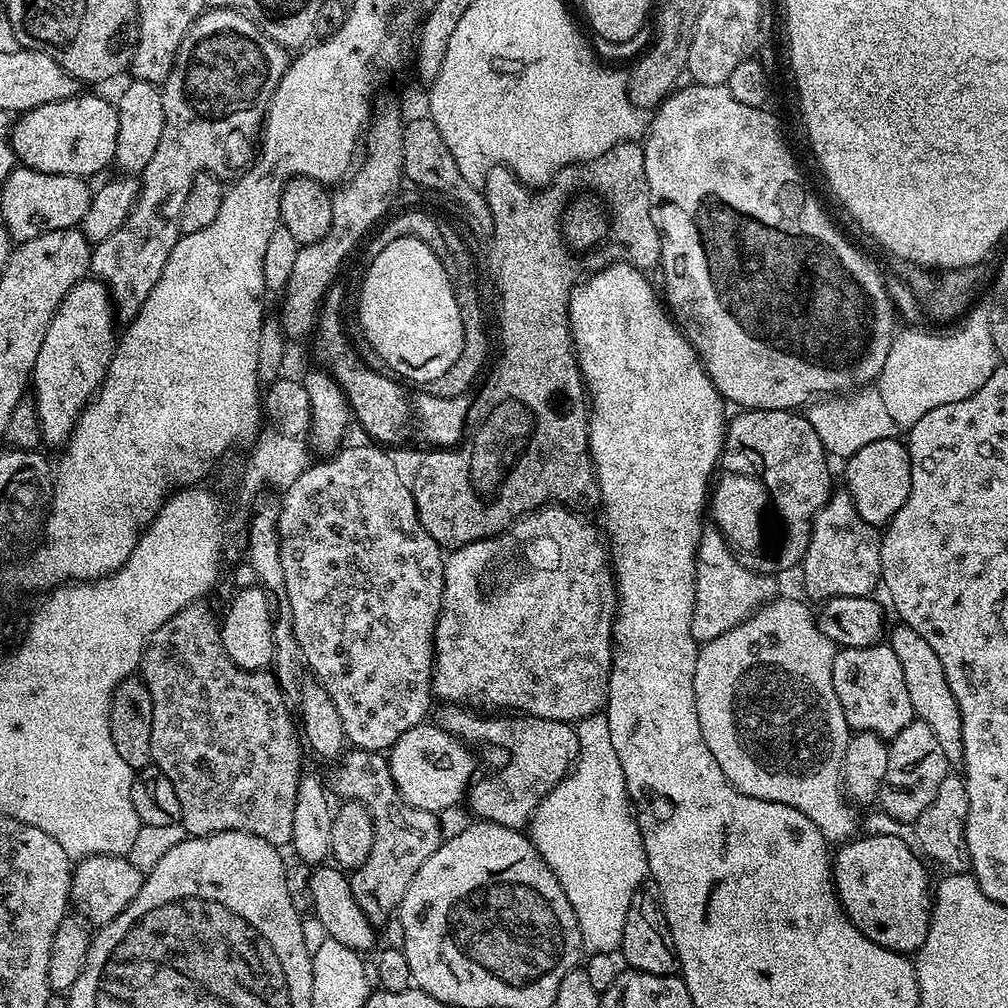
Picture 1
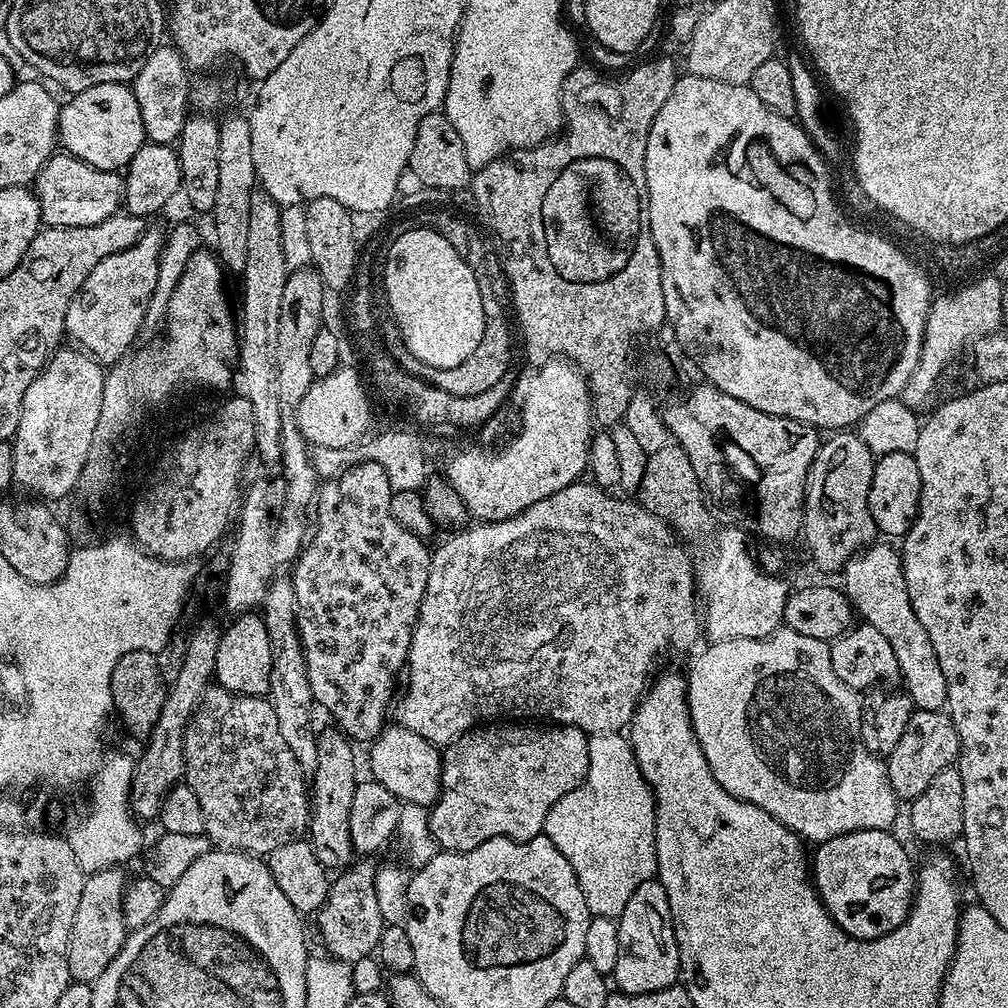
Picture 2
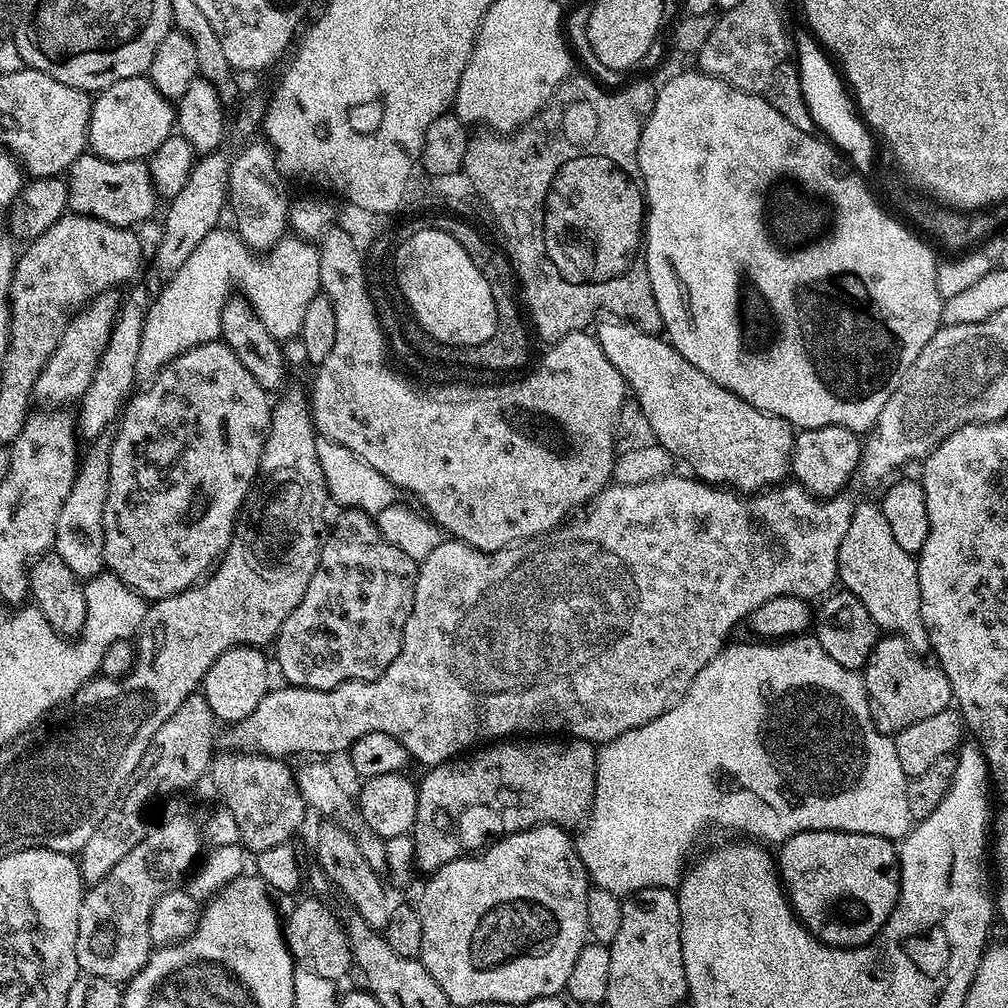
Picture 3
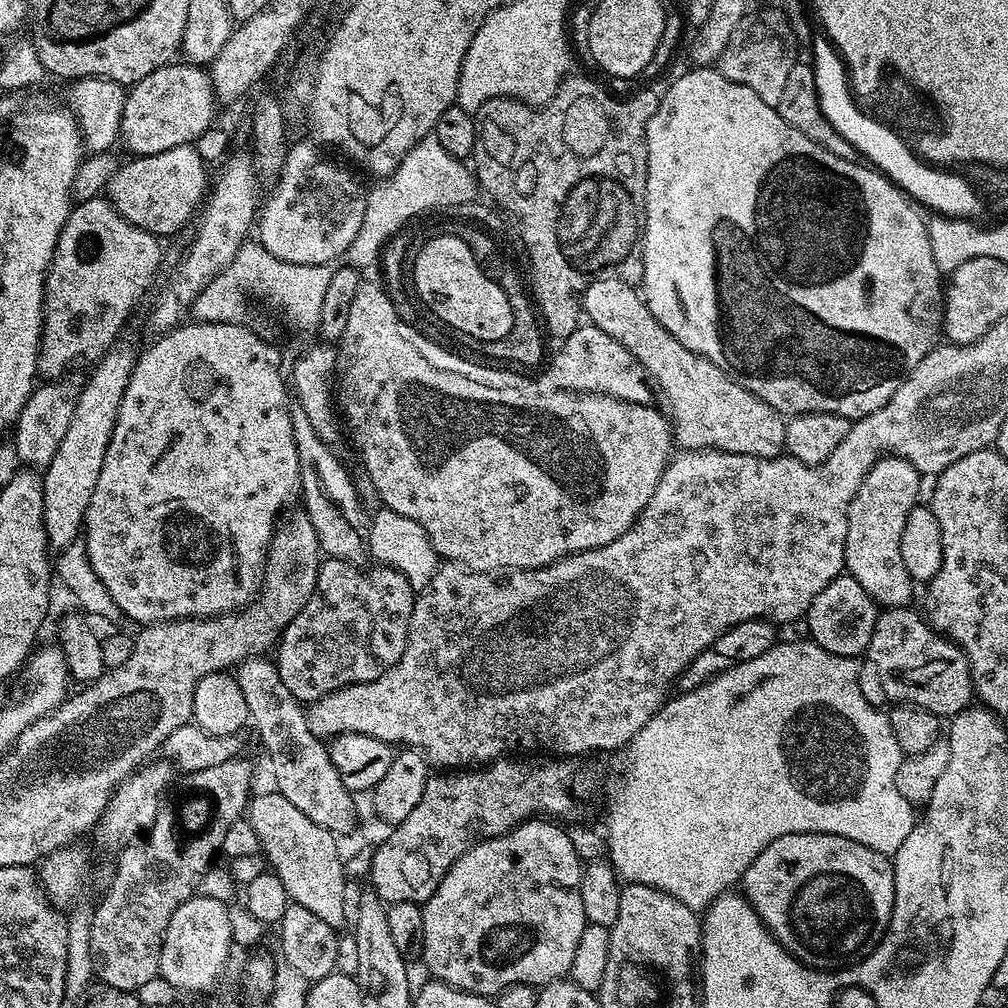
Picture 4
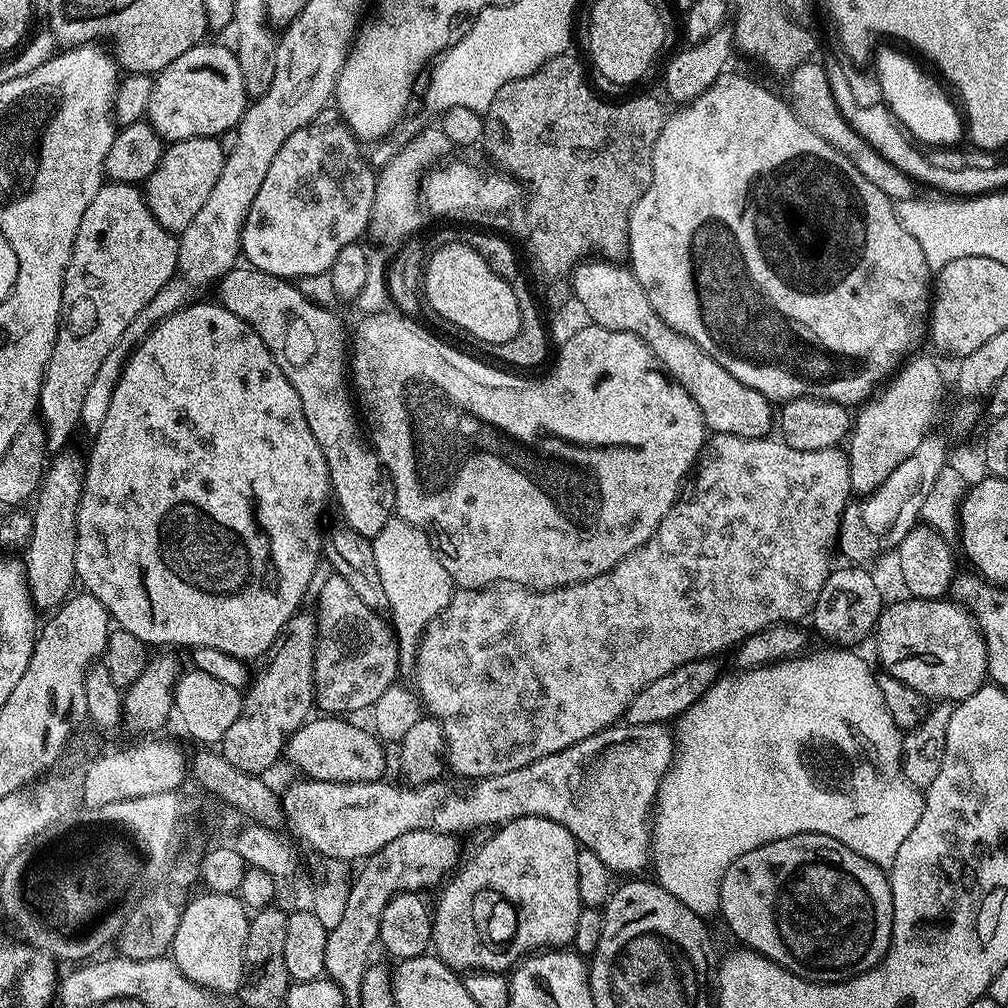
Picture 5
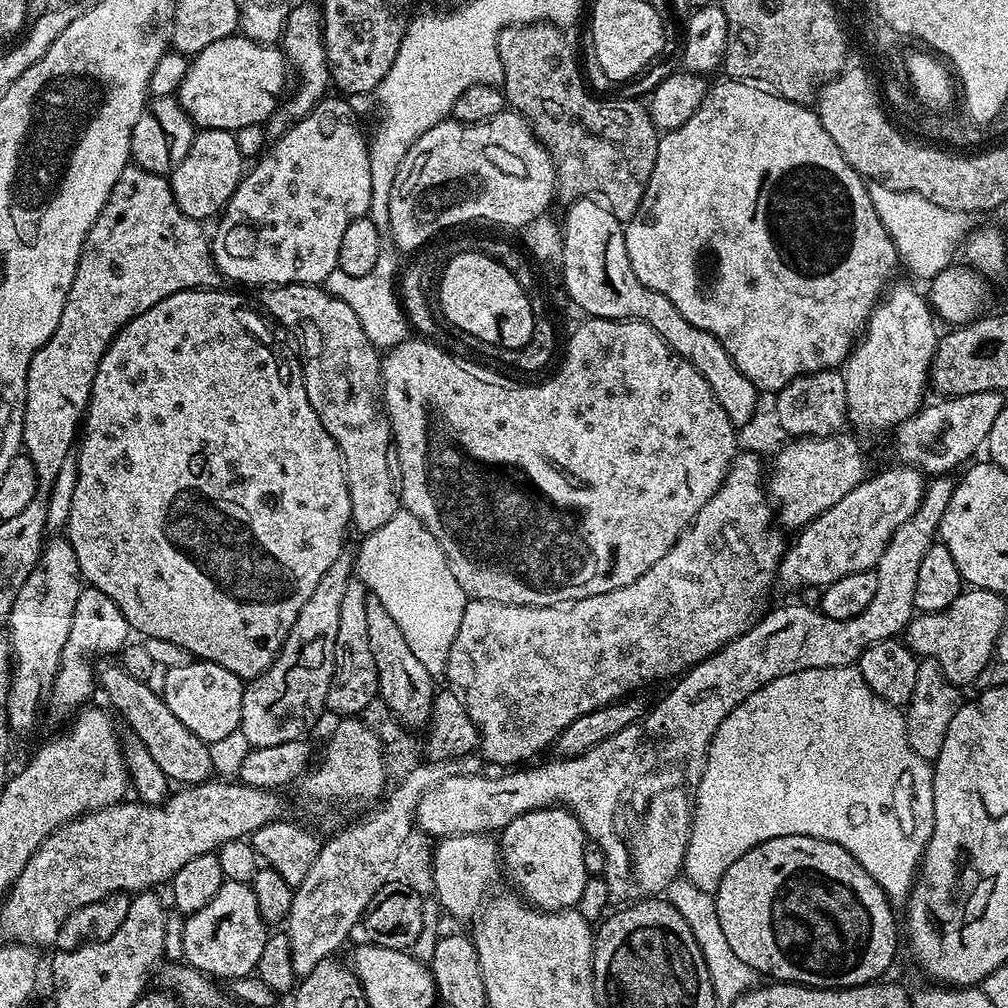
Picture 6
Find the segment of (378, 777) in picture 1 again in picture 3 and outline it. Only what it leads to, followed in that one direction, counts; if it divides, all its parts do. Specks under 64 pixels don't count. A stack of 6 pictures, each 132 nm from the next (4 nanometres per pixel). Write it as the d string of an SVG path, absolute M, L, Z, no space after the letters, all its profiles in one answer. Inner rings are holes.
M304 900L301 904L293 903L282 927L284 940L288 944L288 953L299 967L337 982L345 979L353 965L352 951L339 915L332 916L331 910L320 900Z

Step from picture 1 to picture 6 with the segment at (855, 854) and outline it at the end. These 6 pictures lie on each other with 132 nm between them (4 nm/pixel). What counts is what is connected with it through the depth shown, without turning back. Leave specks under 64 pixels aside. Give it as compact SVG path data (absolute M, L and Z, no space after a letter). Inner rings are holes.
M783 836L782 838L770 838L742 854L726 874L722 874L720 884L714 889L714 897L717 904L717 916L722 932L730 944L734 954L746 963L752 971L764 978L771 978L776 982L786 984L803 984L806 988L857 988L860 984L870 984L881 979L880 976L896 960L896 916L892 913L893 901L888 899L887 894L878 886L870 874L842 846L838 846L829 840L814 838L813 836Z

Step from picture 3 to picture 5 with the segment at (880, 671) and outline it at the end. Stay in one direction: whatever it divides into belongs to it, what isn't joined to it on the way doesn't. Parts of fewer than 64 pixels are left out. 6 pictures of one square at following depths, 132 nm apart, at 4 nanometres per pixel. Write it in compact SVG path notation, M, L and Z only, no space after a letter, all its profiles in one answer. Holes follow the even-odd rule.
M903 598L897 604L883 609L876 620L874 641L876 640L876 656L885 664L887 671L906 686L916 691L917 697L929 696L932 702L959 702L970 698L986 683L988 675L988 659L986 646L976 627L975 620L961 605L948 598L938 600L917 600Z

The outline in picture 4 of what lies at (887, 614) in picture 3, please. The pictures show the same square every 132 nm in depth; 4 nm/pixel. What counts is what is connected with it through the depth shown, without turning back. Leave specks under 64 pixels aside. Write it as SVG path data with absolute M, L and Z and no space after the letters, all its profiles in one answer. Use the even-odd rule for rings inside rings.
M885 455L866 474L854 502L850 502L846 526L844 567L870 594L877 605L885 609L902 608L913 603L914 581L902 562L900 535L906 526L906 514L917 507L921 472L901 456Z

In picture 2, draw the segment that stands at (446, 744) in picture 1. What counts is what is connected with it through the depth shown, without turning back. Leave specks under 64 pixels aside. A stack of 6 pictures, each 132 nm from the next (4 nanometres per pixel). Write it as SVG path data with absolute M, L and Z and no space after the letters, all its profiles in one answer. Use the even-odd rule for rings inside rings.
M393 723L385 726L379 736L371 741L368 764L372 767L371 779L382 782L390 794L394 794L405 805L431 806L440 796L440 762L442 752L426 738Z

